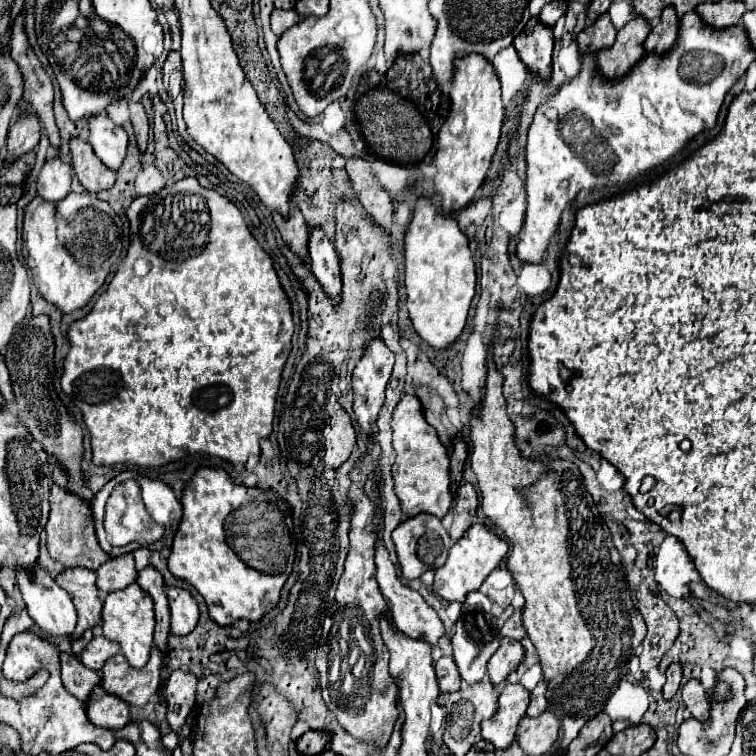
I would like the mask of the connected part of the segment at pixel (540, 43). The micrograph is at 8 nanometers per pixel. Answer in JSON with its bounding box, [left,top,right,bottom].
[513,18,553,78]

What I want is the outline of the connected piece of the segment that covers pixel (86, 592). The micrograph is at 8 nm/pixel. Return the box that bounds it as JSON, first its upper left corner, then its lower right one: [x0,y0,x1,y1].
[55,568,101,640]

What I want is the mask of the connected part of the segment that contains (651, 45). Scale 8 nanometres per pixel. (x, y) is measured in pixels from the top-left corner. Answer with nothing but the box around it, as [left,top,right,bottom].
[645,6,679,54]

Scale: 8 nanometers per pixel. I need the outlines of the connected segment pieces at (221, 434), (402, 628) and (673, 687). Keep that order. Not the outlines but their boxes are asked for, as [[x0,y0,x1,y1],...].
[[61,178,295,468],[375,540,445,648],[663,664,683,700]]

